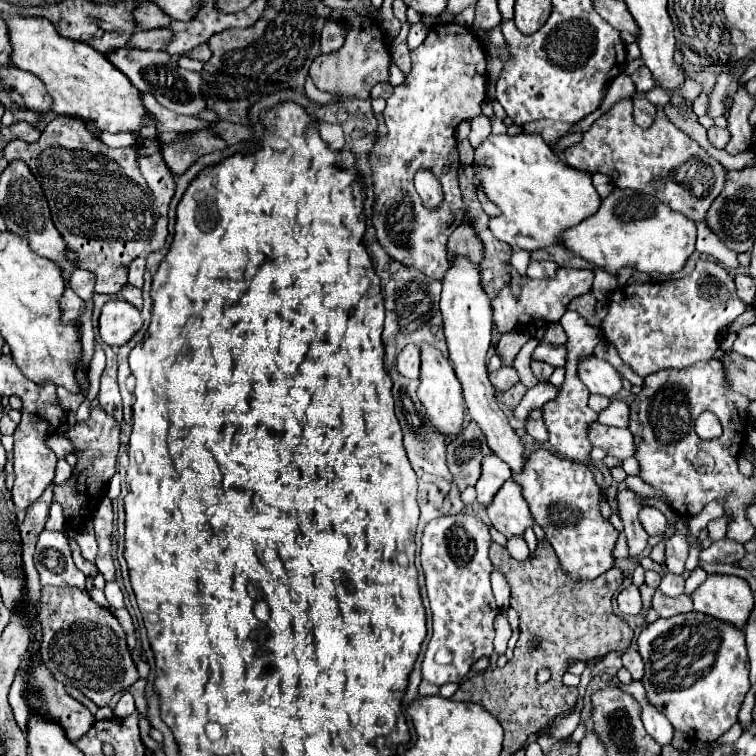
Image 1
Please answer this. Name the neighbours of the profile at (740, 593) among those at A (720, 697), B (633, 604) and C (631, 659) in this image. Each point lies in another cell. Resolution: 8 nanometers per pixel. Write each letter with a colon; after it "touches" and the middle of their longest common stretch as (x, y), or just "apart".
A: touches (718, 619)
B: apart
C: apart

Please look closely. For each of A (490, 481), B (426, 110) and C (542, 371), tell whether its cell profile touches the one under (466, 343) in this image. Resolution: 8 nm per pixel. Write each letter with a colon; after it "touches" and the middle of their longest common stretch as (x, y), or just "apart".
A: touches (504, 461)
B: touches (445, 271)
C: apart

